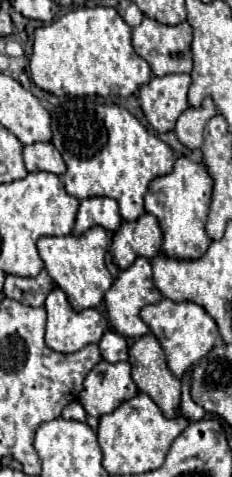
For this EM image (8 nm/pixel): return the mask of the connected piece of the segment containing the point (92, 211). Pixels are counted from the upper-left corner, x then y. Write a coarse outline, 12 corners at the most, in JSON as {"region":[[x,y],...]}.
{"region":[[114,199],[80,201],[72,235],[92,227],[114,235],[122,225]]}

